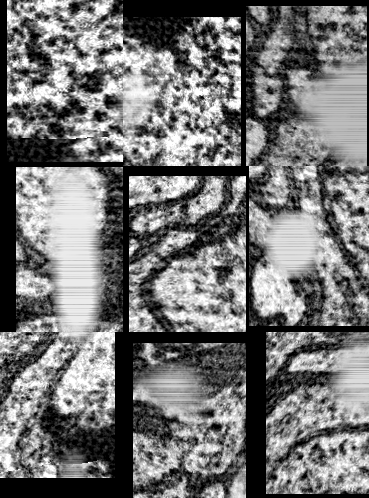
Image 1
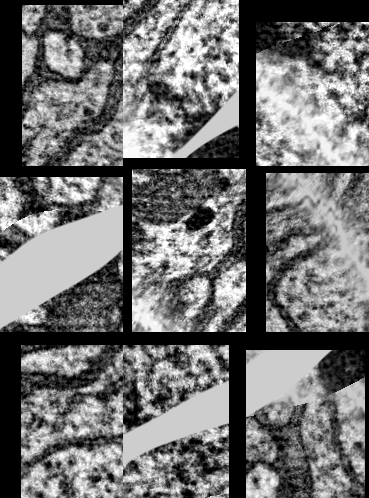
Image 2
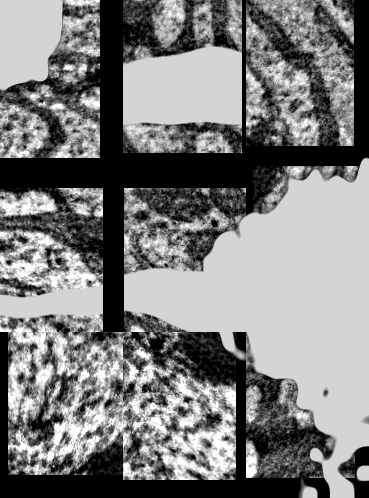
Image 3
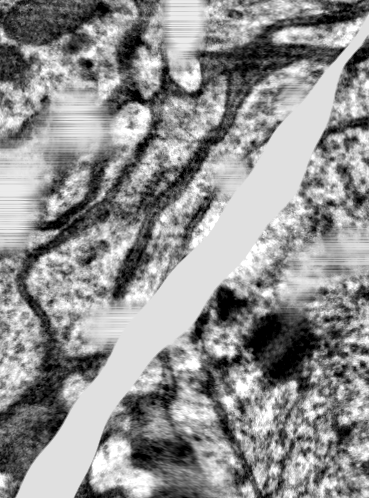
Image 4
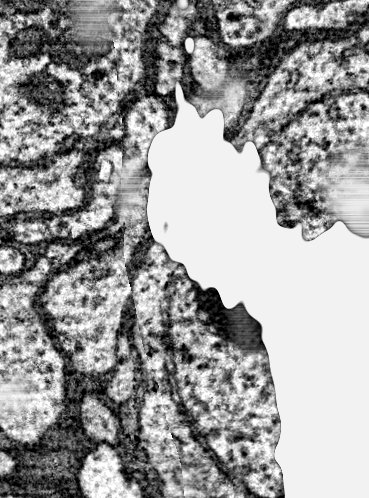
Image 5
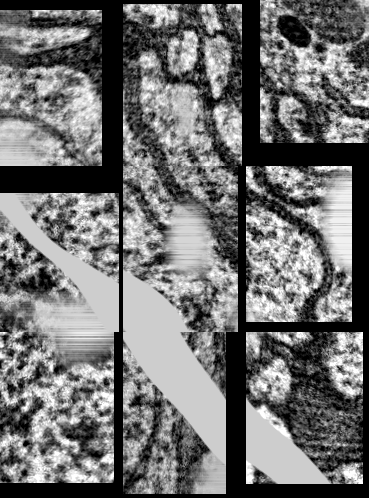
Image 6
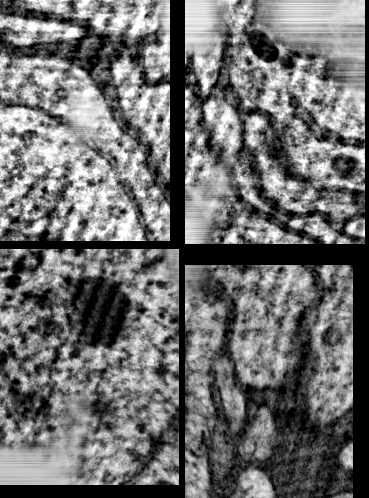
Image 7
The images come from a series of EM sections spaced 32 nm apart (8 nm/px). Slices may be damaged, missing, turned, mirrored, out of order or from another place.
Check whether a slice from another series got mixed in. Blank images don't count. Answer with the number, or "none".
none

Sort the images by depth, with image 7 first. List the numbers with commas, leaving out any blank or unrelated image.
7, 6, 2, 4, 1, 5, 3

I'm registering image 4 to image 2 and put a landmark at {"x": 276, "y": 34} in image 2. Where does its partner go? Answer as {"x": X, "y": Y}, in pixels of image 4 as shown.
{"x": 309, "y": 337}

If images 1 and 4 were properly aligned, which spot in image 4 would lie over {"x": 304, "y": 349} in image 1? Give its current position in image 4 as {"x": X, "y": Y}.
{"x": 293, "y": 22}

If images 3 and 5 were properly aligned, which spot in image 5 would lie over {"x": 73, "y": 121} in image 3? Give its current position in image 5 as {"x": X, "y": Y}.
{"x": 27, "y": 285}

